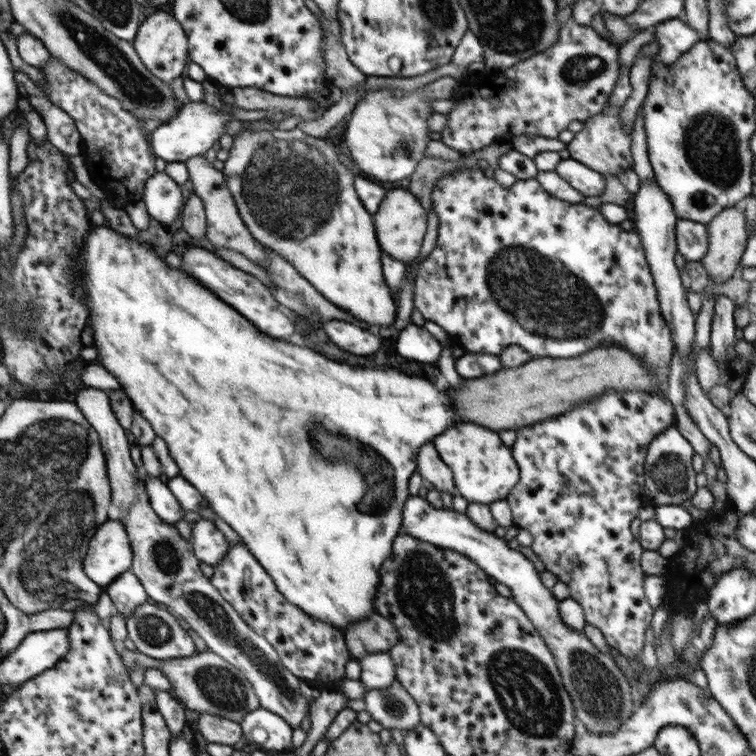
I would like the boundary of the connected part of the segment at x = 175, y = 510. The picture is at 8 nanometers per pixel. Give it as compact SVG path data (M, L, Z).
M150 478L149 481L146 481L146 488L148 488L146 493L152 503L154 512L163 521L175 526L176 522L183 519L184 510L168 488L165 479Z

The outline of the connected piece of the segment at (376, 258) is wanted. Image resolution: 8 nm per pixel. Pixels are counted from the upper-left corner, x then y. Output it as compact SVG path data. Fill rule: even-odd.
M296 127L296 128L295 128L295 129L292 129L292 130L282 130L282 129L278 129L278 128L276 128L276 129L274 129L274 130L271 130L271 131L266 131L266 130L261 130L261 131L260 131L260 132L250 132L250 131L248 131L248 130L244 130L244 131L242 131L242 132L240 132L240 133L239 133L239 135L237 135L237 136L236 136L236 137L235 137L235 141L234 141L234 144L233 144L233 145L232 145L232 148L230 148L230 150L228 150L228 152L229 152L229 157L228 157L228 160L225 160L225 161L224 161L224 164L225 164L225 165L224 165L224 168L223 168L223 169L222 169L222 174L223 174L223 175L224 175L224 178L225 178L225 181L226 181L226 184L227 184L227 187L228 187L228 188L229 188L229 190L230 190L230 193L231 193L231 196L232 196L232 197L233 197L233 200L234 200L234 203L235 203L235 204L236 204L236 207L237 207L237 210L238 210L238 213L239 213L239 214L240 214L240 216L241 216L241 218L242 218L242 221L243 221L243 222L244 222L244 225L245 225L245 226L246 226L246 227L247 227L247 228L248 228L248 230L249 230L249 232L250 232L250 233L251 233L251 234L252 234L252 236L253 236L253 238L254 238L254 239L255 239L255 240L256 240L256 241L258 241L258 242L259 242L259 243L260 243L260 244L262 244L262 245L264 245L264 246L266 246L266 247L268 247L268 248L269 248L269 249L270 249L270 250L272 250L272 251L274 251L274 252L276 252L276 254L278 254L278 255L279 255L279 256L282 256L282 258L284 258L284 260L286 260L286 261L288 261L288 262L289 262L289 263L290 263L290 264L292 264L292 266L293 266L293 267L294 267L294 268L295 268L295 270L296 270L296 271L297 271L297 273L299 273L299 274L300 274L300 275L302 275L302 276L303 276L303 277L304 277L304 278L305 278L305 279L306 279L306 280L307 280L307 281L308 281L308 282L309 282L309 283L310 283L310 284L312 284L312 286L314 286L314 288L315 288L315 289L316 289L316 290L317 290L317 291L318 291L318 292L319 292L319 293L320 293L320 294L321 294L321 295L322 295L322 296L323 296L323 297L324 297L324 298L326 298L326 300L329 300L329 301L332 301L332 302L333 302L333 303L334 303L334 304L335 304L335 305L336 305L336 306L337 306L337 307L338 307L338 308L341 308L341 309L342 309L342 310L345 310L345 311L346 311L346 312L347 312L347 313L348 313L348 314L351 314L351 315L352 315L352 316L353 316L353 317L354 317L354 318L357 318L357 319L358 319L358 320L361 320L361 321L362 321L362 322L365 322L365 323L366 323L366 324L372 324L372 327L376 327L376 328L379 328L379 327L381 327L381 326L385 326L385 327L389 327L389 326L390 326L390 325L391 325L391 324L394 324L394 322L395 322L395 319L396 319L396 315L397 315L397 309L396 309L396 306L395 306L395 305L394 305L394 298L393 298L393 297L394 297L394 296L392 296L392 294L391 294L391 288L390 288L390 287L389 287L389 286L388 286L388 285L387 285L387 282L386 282L386 281L385 281L385 278L384 278L384 275L383 275L383 268L382 268L382 262L381 262L381 260L382 260L382 254L383 254L383 252L382 252L382 250L381 250L381 246L380 246L380 245L379 245L379 242L378 242L378 240L377 240L377 238L376 238L376 232L375 232L375 230L374 230L374 224L373 224L373 215L370 215L370 213L368 213L368 211L366 211L366 208L365 208L365 207L364 207L364 205L362 205L362 202L361 202L361 201L360 201L360 197L358 197L358 194L357 194L357 193L356 193L356 190L355 190L355 188L354 188L354 185L353 185L353 184L354 184L354 179L355 179L355 178L356 178L356 176L355 176L355 175L354 175L354 174L352 174L352 172L351 172L351 171L350 171L350 170L349 170L349 169L348 169L348 168L347 168L347 167L346 167L346 164L344 164L344 163L343 163L343 162L342 162L342 156L341 156L341 155L340 155L340 154L339 154L339 153L337 153L337 152L336 152L336 148L335 148L335 147L334 147L334 145L333 145L333 144L332 144L332 143L329 143L329 141L328 141L328 140L326 140L326 139L324 139L324 138L320 138L320 137L318 137L318 138L317 138L317 137L314 137L314 136L310 136L310 135L308 135L308 134L306 134L306 133L304 133L304 132L303 132L303 131L302 131L302 130L300 130L300 129L298 129L298 128L297 128L297 127ZM306 238L310 238L310 240L312 240L312 244L308 244L308 242L304 242L304 240L306 240ZM306 244L308 244L308 246L324 246L324 252L322 252L322 250L314 250L314 248L308 248L308 246L306 246Z

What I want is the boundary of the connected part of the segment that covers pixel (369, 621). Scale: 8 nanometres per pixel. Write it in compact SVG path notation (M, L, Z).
M376 612L355 620L344 630L347 649L359 662L369 654L388 653L401 639L399 633L387 618Z

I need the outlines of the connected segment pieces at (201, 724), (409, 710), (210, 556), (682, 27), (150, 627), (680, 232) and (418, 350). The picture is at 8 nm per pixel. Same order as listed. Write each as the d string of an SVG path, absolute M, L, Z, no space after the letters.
M209 713L201 714L194 729L203 744L216 743L233 747L243 737L240 724L221 717L213 717Z
M398 678L388 688L369 690L364 696L364 702L366 711L384 729L409 731L420 723L419 708L412 695L398 682Z
M203 518L195 522L191 536L197 556L202 562L213 567L228 556L231 545L214 522Z
M682 17L668 19L655 24L655 40L660 45L658 58L670 66L690 47L701 40L695 31Z
M146 601L138 605L127 617L127 636L134 642L137 650L158 660L168 658L189 657L198 653L192 638L188 635L187 630L180 627L179 621L168 611L158 608Z
M678 220L676 224L677 252L686 261L702 261L708 248L708 230L706 225L692 220Z
M410 322L399 332L396 348L397 354L406 358L408 362L435 365L442 346L427 329Z

